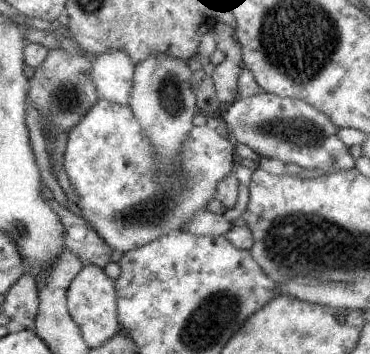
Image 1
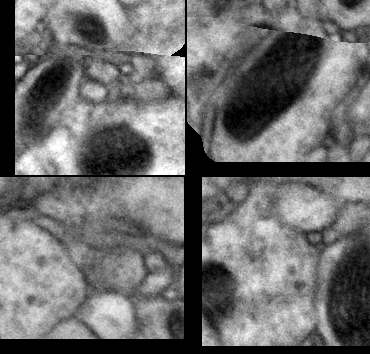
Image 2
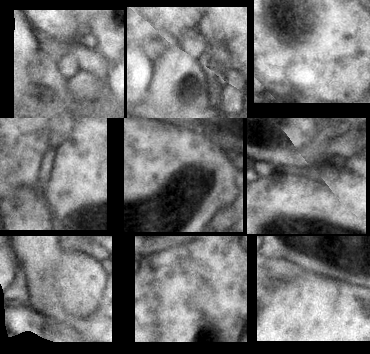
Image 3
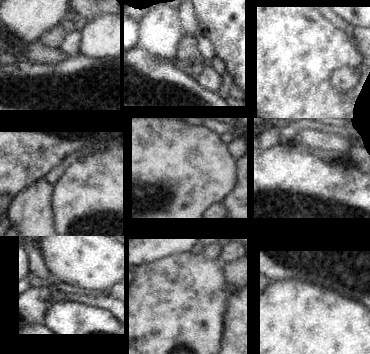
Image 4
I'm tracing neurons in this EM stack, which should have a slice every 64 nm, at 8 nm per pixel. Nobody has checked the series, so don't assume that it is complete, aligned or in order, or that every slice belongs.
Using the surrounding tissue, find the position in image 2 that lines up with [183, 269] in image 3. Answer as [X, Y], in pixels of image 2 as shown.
[289, 283]

